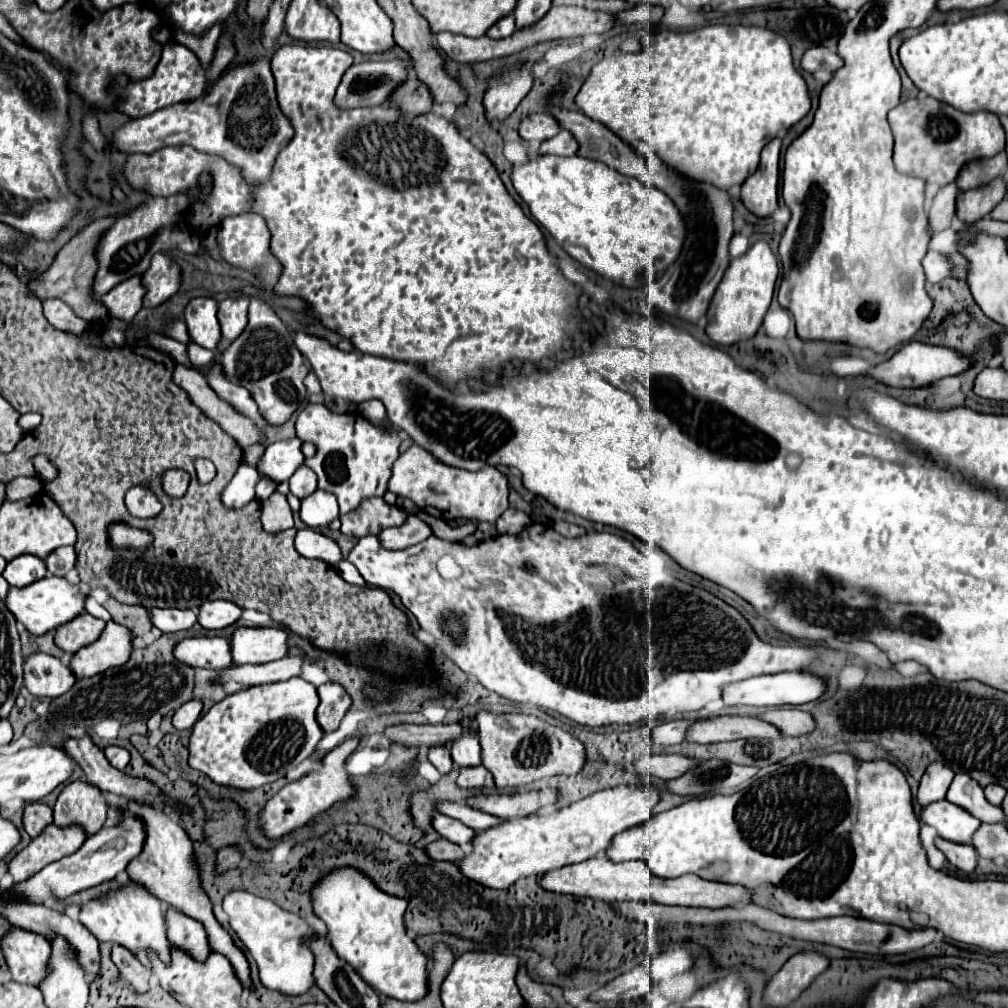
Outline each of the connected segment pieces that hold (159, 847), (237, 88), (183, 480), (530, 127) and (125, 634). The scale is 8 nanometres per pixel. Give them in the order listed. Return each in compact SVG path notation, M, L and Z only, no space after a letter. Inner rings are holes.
M142 806L138 816L146 822L146 844L140 856L136 856L136 860L132 860L126 868L126 874L132 876L134 882L144 884L152 894L156 894L162 902L178 908L180 912L184 912L186 916L198 920L204 924L206 932L208 932L208 944L212 944L212 950L224 954L230 964L234 966L234 972L240 980L240 984L248 990L252 990L252 978L250 978L250 966L248 960L244 956L244 952L232 942L230 934L224 930L224 926L214 918L212 912L212 904L200 884L200 868L196 864L196 856L194 856L194 848L192 842L186 834L186 830L178 824L178 820L174 820L174 816L170 816L170 812L164 812L160 808L154 806Z
M260 60L232 68L202 100L174 104L124 124L120 130L116 130L112 148L130 154L152 154L164 146L186 144L198 152L224 158L228 164L238 166L242 178L252 190L256 190L268 180L276 156L292 140L292 136L294 128L278 106L274 76L268 68L268 62Z
M172 469L165 472L165 488L168 490L166 494L172 498L180 498L187 491L190 475L184 470Z
M532 114L520 122L518 132L520 132L520 138L532 140L529 142L528 153L535 156L540 142L550 140L552 136L556 136L556 132L560 132L560 124L552 114Z
M110 620L106 622L106 628L98 640L70 656L68 666L72 668L72 674L76 674L76 678L88 678L108 668L122 666L132 650L130 640L130 630Z

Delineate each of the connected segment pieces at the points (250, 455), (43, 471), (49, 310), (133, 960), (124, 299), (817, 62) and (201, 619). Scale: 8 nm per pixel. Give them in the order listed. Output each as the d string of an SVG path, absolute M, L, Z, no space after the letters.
M256 442L256 444L244 446L242 450L244 450L244 462L256 468L256 462L258 462L258 460L260 460L260 456L264 454L264 446L262 446L260 442Z
M38 454L34 456L34 468L36 468L36 474L42 482L52 482L56 476L58 476L58 468L50 462L50 458L46 458L44 454Z
M42 300L44 316L48 322L52 322L54 328L66 330L66 332L84 332L86 320L78 318L62 300Z
M116 944L112 948L112 962L116 964L120 976L130 982L138 992L146 992L150 986L150 966L142 962L138 956L132 956L124 946Z
M140 274L130 276L128 280L122 280L104 294L104 304L112 316L120 316L122 320L132 320L136 312L142 308L144 300L144 284L140 280Z
M810 48L802 58L802 68L808 72L818 72L818 70L836 72L842 66L844 66L844 60L828 48Z
M228 600L204 602L198 610L198 624L208 630L218 630L234 624L240 618L242 610Z

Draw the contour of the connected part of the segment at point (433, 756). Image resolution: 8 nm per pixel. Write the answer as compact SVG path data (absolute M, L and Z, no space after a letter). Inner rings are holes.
M434 746L434 748L430 748L428 760L436 766L436 770L440 774L448 774L452 770L452 766L454 766L452 764L452 756L450 756L450 752L448 752L446 746Z

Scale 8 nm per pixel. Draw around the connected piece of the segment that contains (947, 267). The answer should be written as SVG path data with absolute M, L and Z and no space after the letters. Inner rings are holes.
M930 250L926 254L926 258L922 260L922 264L924 264L924 272L926 272L926 278L928 278L928 284L932 284L932 278L934 278L930 274L944 274L944 278L952 276L952 262L948 260L948 254Z

